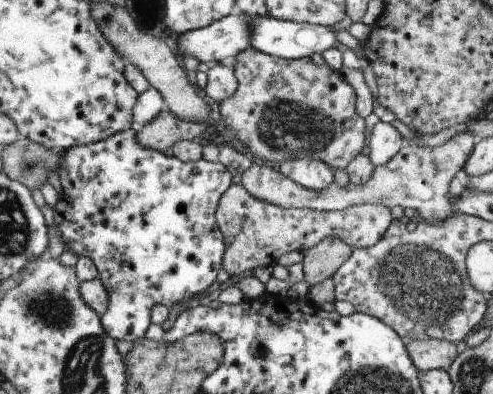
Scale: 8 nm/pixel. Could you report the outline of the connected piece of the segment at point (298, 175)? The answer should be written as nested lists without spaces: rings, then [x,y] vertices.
[[[291,158],[280,164],[279,171],[306,189],[324,190],[335,183],[334,169],[318,159]]]

